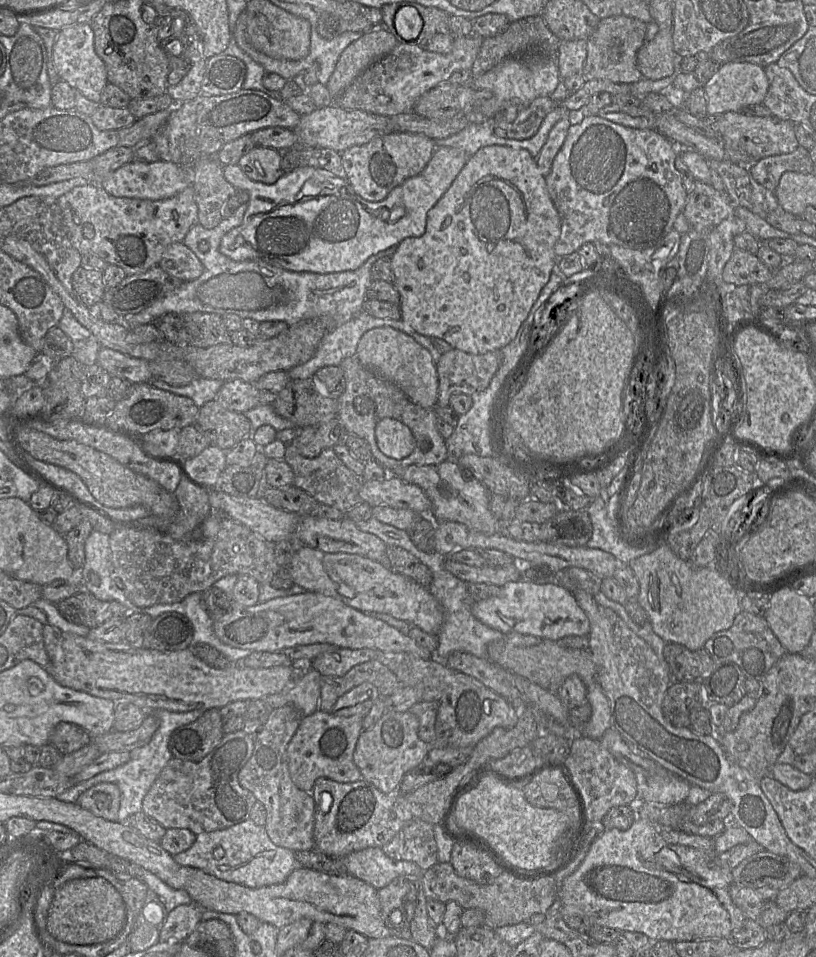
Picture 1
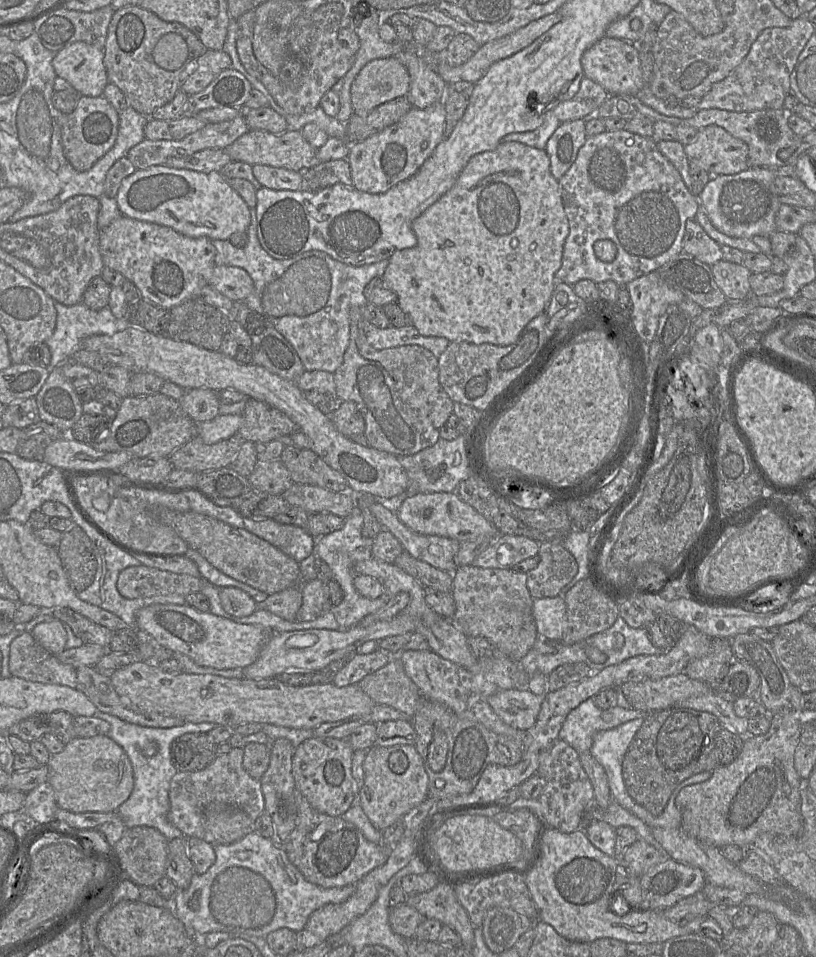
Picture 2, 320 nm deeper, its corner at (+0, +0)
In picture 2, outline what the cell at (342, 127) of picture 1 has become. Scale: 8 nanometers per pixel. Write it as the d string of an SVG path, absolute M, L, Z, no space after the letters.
M249 130L232 144L224 148L231 161L241 161L250 165L268 165L303 172L316 166L319 161L316 151L303 137L301 131L287 130L274 134L263 130Z

